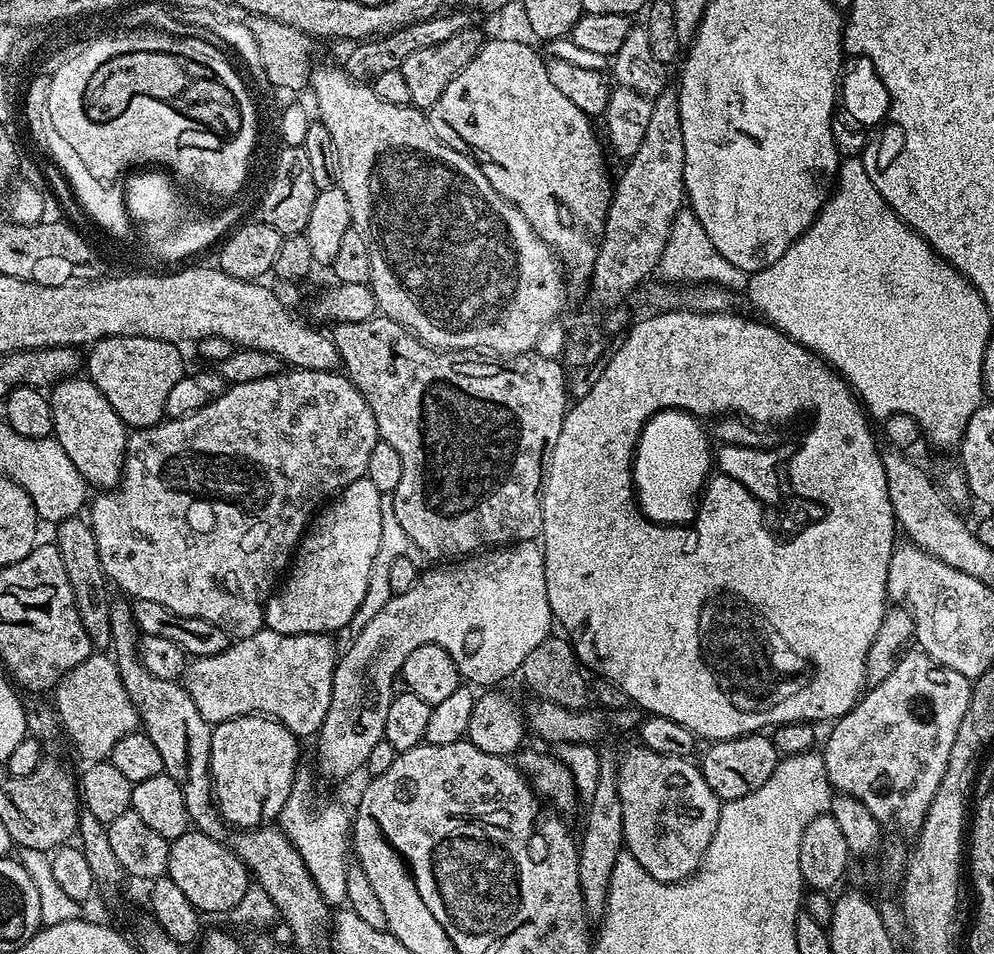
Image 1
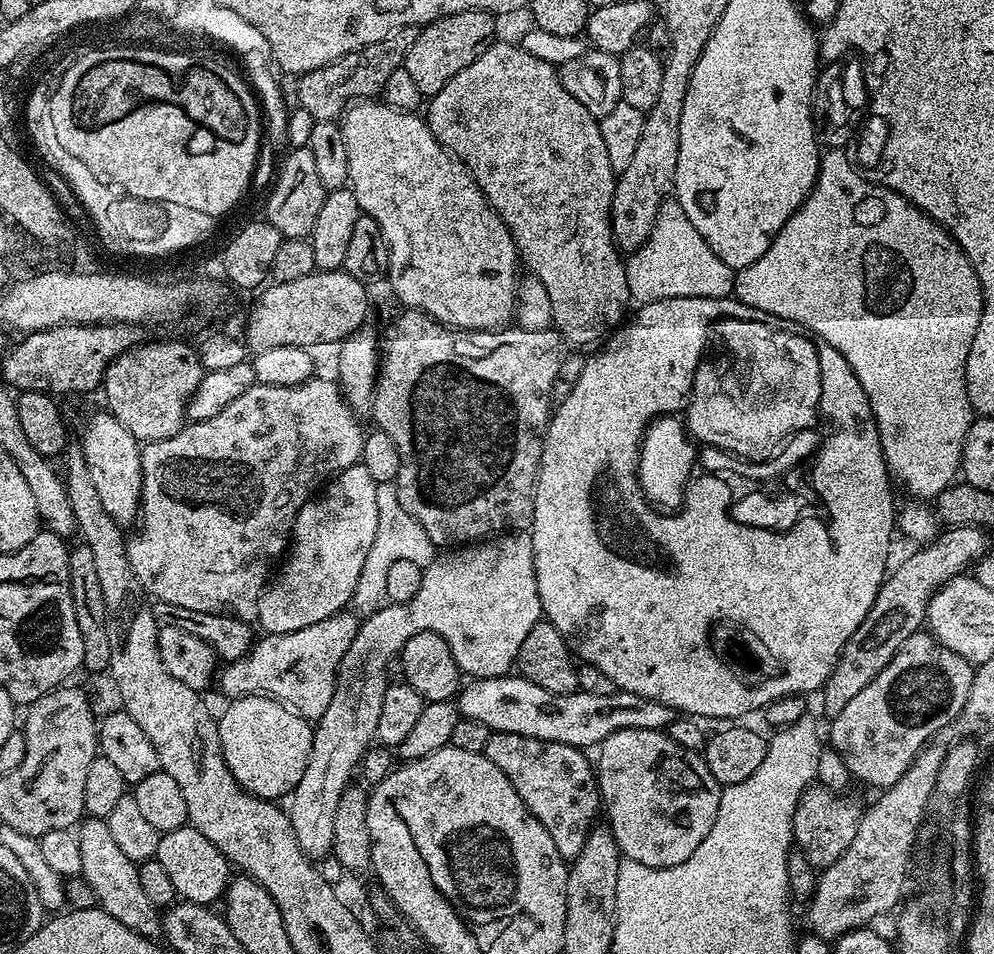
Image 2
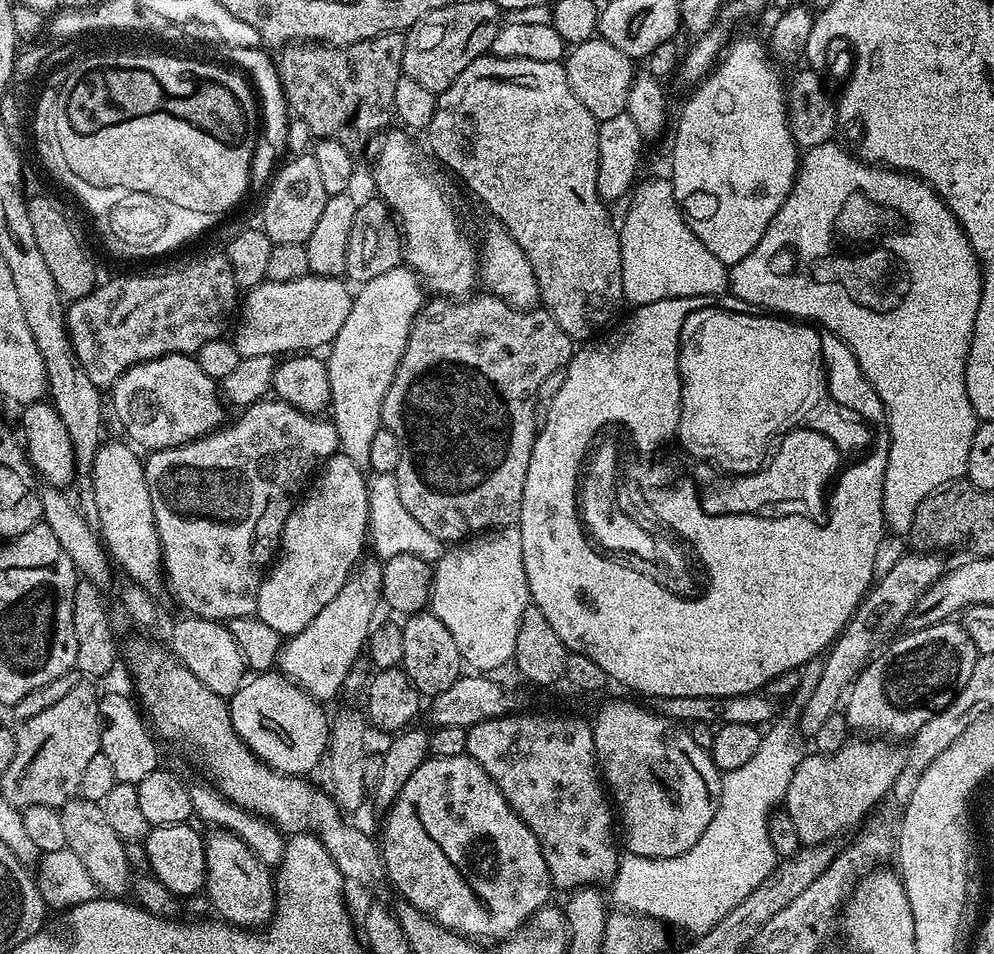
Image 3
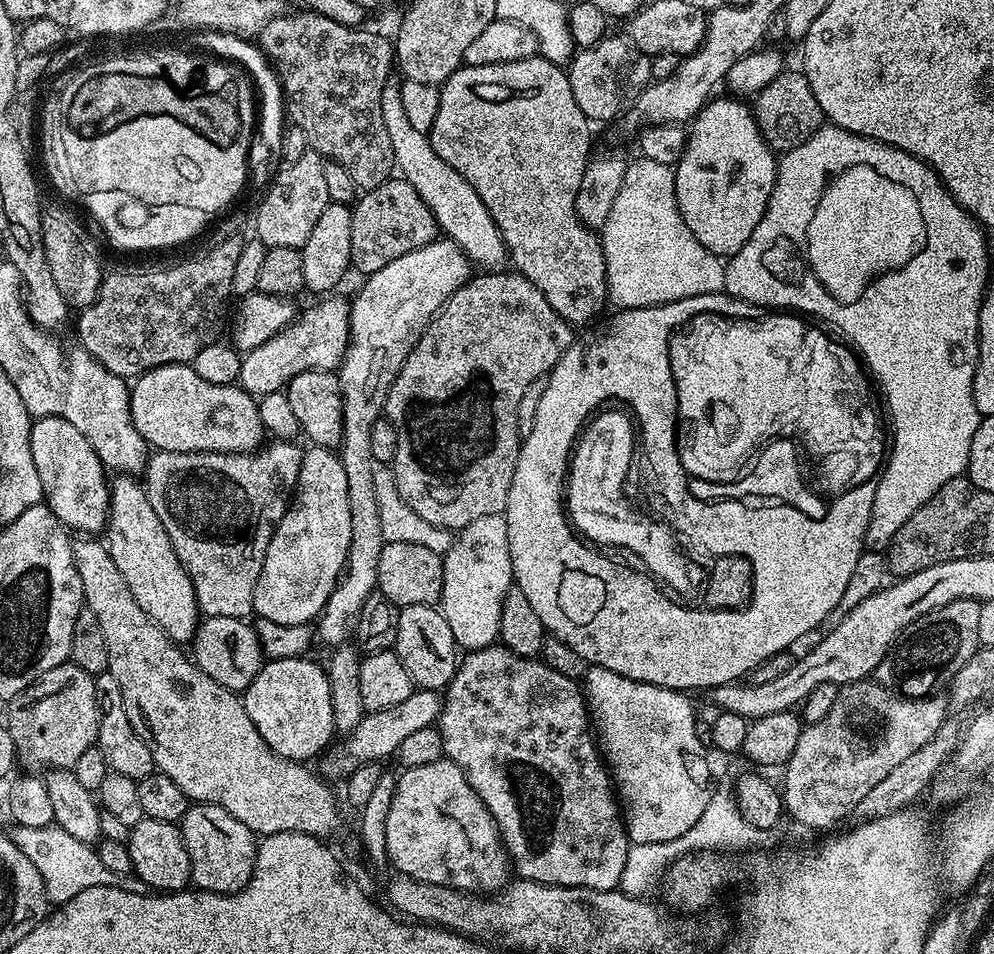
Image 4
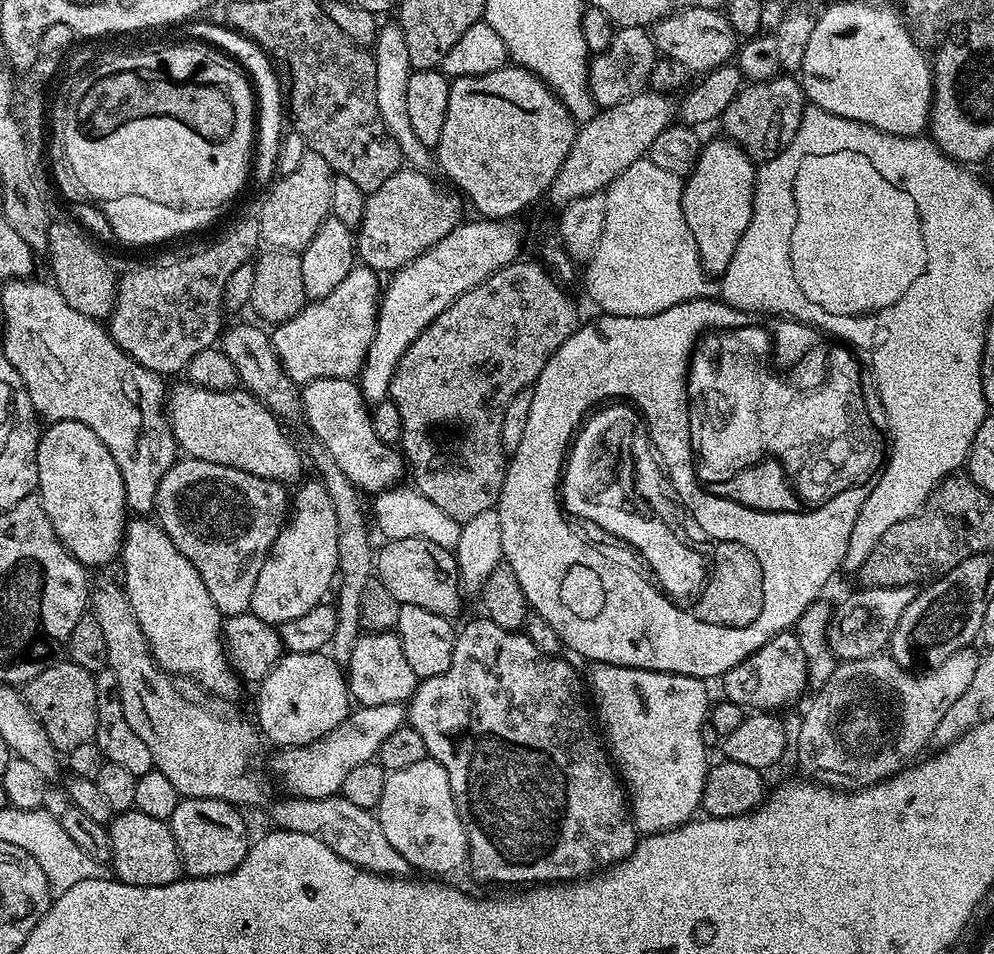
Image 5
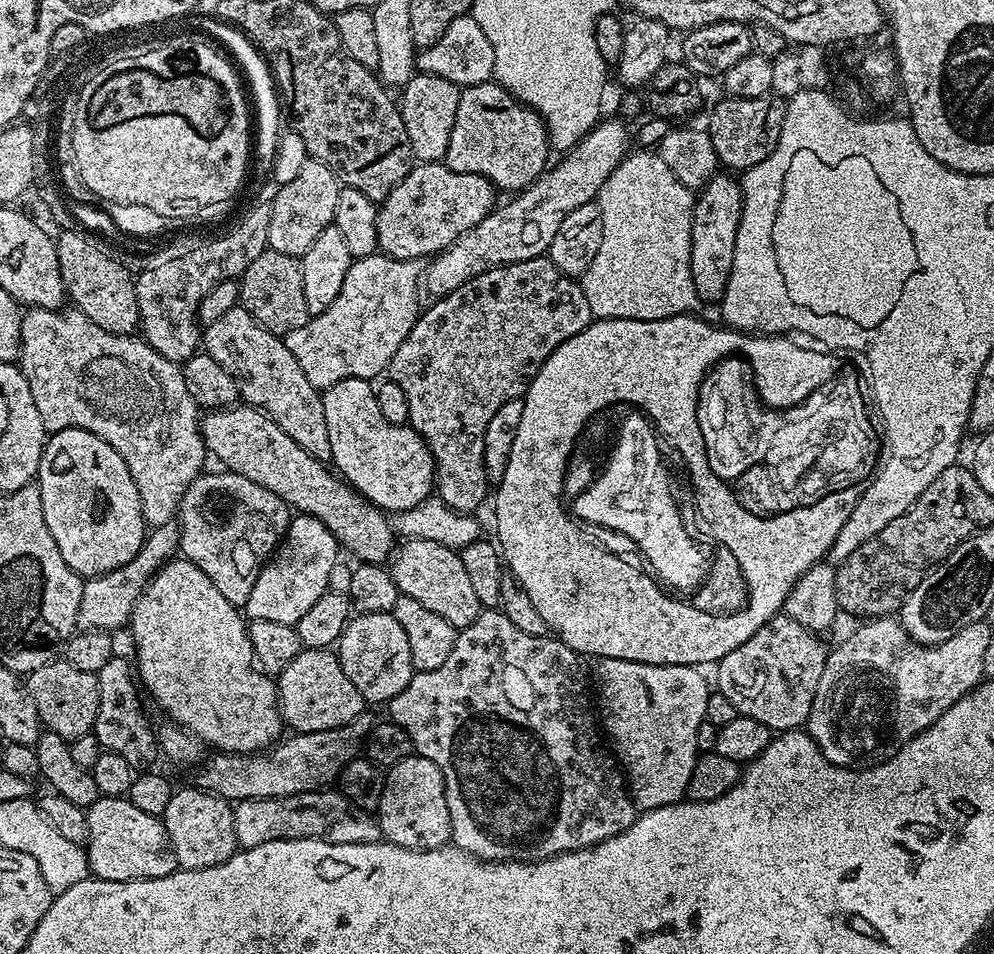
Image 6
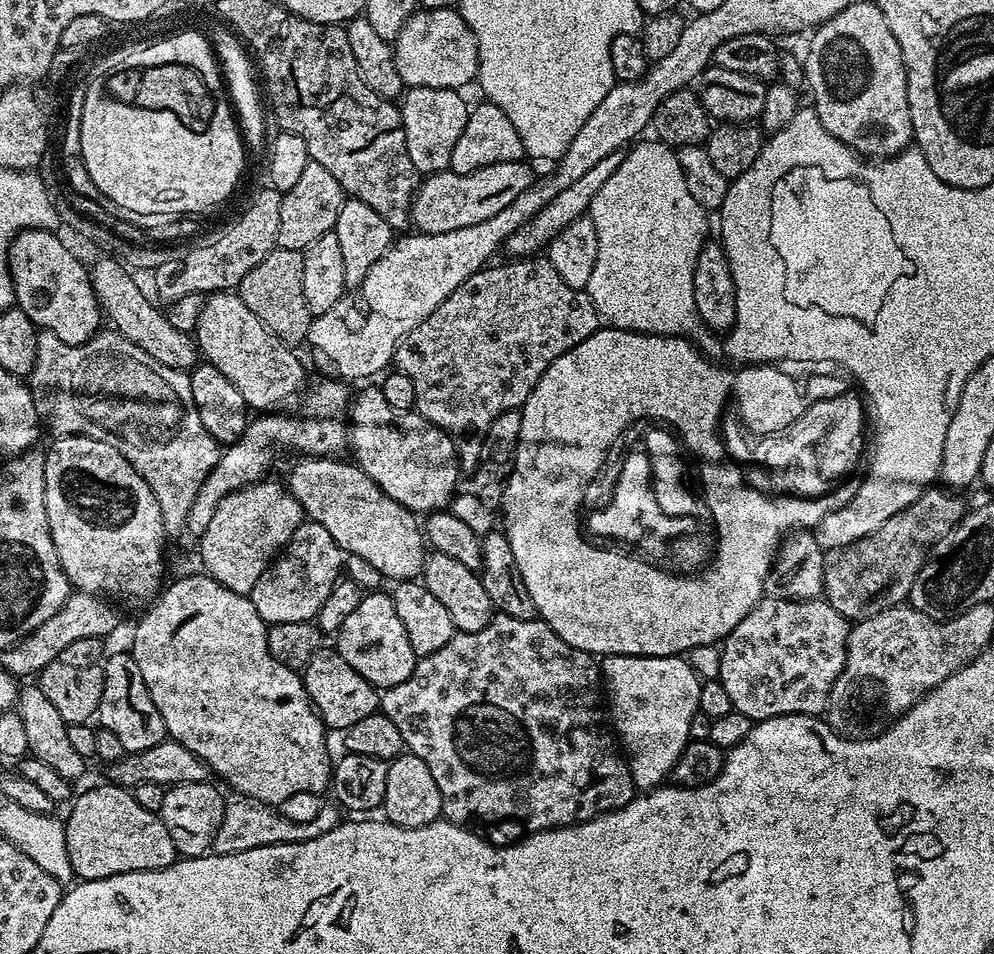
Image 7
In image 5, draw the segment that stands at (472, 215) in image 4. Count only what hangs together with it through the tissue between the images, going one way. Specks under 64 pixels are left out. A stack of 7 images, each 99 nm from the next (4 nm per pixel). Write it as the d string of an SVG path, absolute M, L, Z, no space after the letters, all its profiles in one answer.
M392 22L379 29L374 45L376 73L378 74L378 114L386 126L386 130L398 142L401 157L417 170L428 170L433 167L434 156L429 148L418 142L414 130L410 126L410 110L406 103L406 82L410 82L413 66L410 53L406 50L406 34L402 34L399 23Z

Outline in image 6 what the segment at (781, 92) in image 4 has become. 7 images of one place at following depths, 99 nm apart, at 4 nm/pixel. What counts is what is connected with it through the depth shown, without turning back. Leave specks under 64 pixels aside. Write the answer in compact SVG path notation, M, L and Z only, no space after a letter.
M775 94L762 98L738 98L728 96L712 108L708 116L706 131L710 142L714 142L714 154L728 170L743 170L758 166L774 150L778 134L782 134L785 101Z

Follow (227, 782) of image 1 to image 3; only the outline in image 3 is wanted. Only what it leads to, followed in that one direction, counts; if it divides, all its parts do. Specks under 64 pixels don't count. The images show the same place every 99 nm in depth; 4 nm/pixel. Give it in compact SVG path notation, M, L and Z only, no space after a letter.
M279 671L261 672L245 679L244 685L228 700L228 709L234 730L238 738L275 772L284 772L288 776L307 777L316 767L321 767L322 757L327 753L329 742L329 713L324 713L325 705L313 696L302 691L287 676Z

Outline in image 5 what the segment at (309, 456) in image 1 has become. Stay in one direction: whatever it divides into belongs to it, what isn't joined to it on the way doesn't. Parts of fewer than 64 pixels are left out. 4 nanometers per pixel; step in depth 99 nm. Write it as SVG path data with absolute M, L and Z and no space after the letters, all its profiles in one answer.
M191 458L177 459L170 470L162 474L154 509L160 527L170 538L170 542L174 542L176 549L192 563L194 570L198 570L202 582L206 582L206 590L210 590L210 598L214 598L214 606L218 606L221 617L224 618L251 609L258 570L262 570L289 511L290 492L285 485L246 474L246 470L234 470L230 466L218 466L214 462Z

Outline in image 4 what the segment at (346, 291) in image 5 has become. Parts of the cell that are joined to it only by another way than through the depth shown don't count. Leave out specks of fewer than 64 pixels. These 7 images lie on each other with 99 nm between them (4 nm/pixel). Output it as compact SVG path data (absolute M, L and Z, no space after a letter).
M332 294L321 300L324 301L308 309L302 316L297 315L276 336L262 342L256 349L243 353L239 387L244 388L251 396L263 398L279 388L280 391L287 389L290 381L306 370L336 372L339 369L348 349L348 334L352 330L350 304L340 294Z

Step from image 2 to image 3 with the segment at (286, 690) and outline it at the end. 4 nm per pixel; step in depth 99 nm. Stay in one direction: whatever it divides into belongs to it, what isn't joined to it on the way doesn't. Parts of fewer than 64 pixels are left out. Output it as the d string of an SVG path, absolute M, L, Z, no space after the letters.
M361 559L352 569L348 580L318 610L318 614L301 632L287 637L283 641L278 657L278 668L293 684L313 696L315 700L329 702L348 683L348 676L357 667L356 659L365 651L370 640L368 631L372 628L372 619L376 616L376 607L382 604L382 570L379 559Z

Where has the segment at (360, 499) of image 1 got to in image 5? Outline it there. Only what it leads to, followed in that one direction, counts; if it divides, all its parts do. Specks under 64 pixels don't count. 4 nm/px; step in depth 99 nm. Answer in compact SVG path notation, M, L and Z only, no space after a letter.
M319 478L311 479L305 479L295 489L297 492L291 497L288 518L281 526L262 570L258 570L258 582L254 582L250 611L273 626L290 622L290 618L298 618L315 604L321 603L327 597L324 595L328 587L331 589L337 579L337 515L324 483Z

